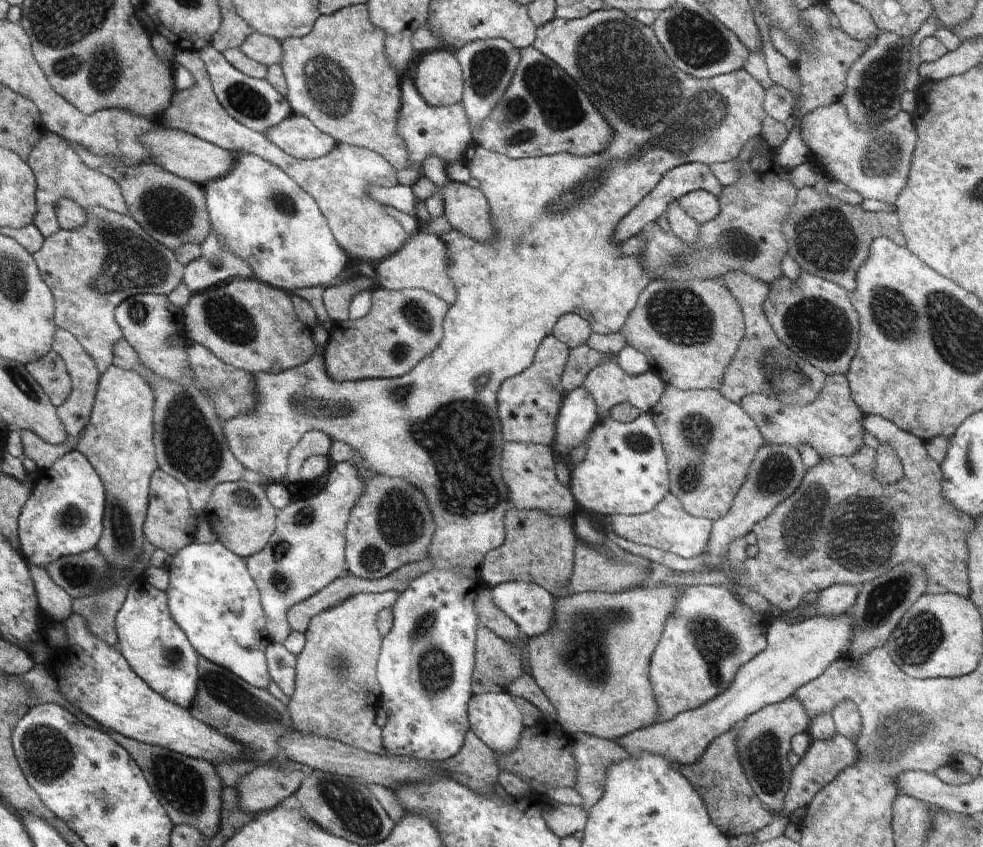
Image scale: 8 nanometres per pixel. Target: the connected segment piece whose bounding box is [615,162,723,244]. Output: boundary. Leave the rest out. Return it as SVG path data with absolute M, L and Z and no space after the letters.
M695 162L671 168L659 180L659 183L619 222L615 230L615 241L622 244L627 238L642 233L644 227L654 223L657 218L665 214L672 201L677 201L681 196L698 189L711 192L716 198L723 189L709 165Z

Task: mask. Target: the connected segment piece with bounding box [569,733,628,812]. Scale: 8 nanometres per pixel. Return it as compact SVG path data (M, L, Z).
M571 733L577 762L576 792L583 798L581 809L590 810L605 791L608 767L626 760L628 754L618 739L603 739L586 733Z

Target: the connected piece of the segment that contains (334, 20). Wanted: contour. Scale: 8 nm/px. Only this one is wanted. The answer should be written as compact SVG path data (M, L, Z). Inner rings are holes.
M366 5L320 15L308 36L284 39L281 47L283 59L279 65L287 84L285 97L291 108L296 108L294 114L310 118L338 143L377 152L396 171L411 167L408 147L397 131L402 80L388 62L385 32L370 22ZM312 100L316 100L316 110L308 110Z

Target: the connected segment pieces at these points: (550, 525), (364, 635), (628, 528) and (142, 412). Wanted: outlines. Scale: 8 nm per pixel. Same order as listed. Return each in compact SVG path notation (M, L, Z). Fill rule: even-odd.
M511 508L504 514L504 526L502 546L487 552L480 568L480 576L486 586L492 588L493 585L508 581L524 581L536 583L555 598L568 595L565 586L574 568L574 549L578 543L572 519Z
M396 591L360 593L312 618L304 633L304 648L297 656L295 691L288 706L294 730L303 735L332 739L373 755L386 755L382 731L375 721L381 693L377 664L383 639L376 628L376 619L382 609L391 609L398 597Z
M668 493L651 511L639 515L609 515L599 519L607 519L610 528L622 538L644 547L654 547L661 551L674 553L683 559L700 556L707 551L713 521L688 514L682 503L672 493Z
M113 364L99 378L90 420L74 450L88 459L105 488L102 536L93 549L56 559L45 569L50 578L73 598L73 612L81 614L98 638L120 650L115 616L126 598L129 584L144 575L149 558L142 549L145 546L143 524L149 503L149 480L159 468L154 462L155 394L144 375Z

